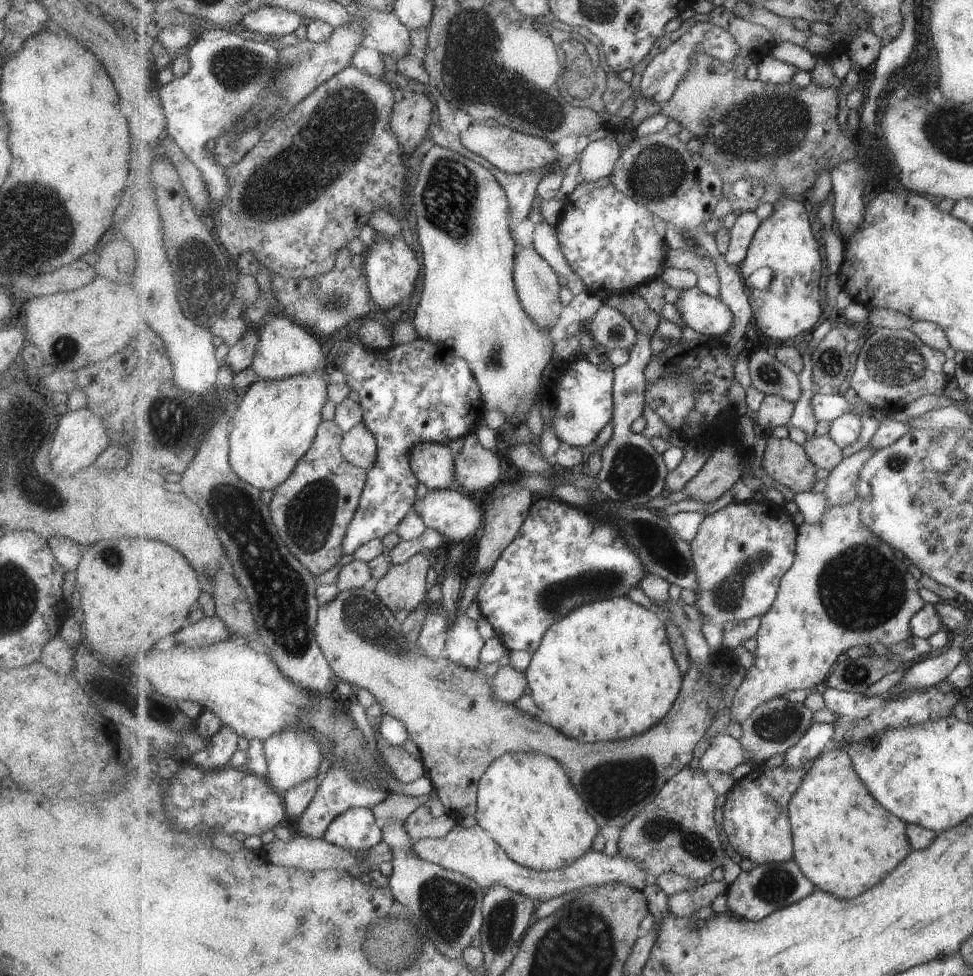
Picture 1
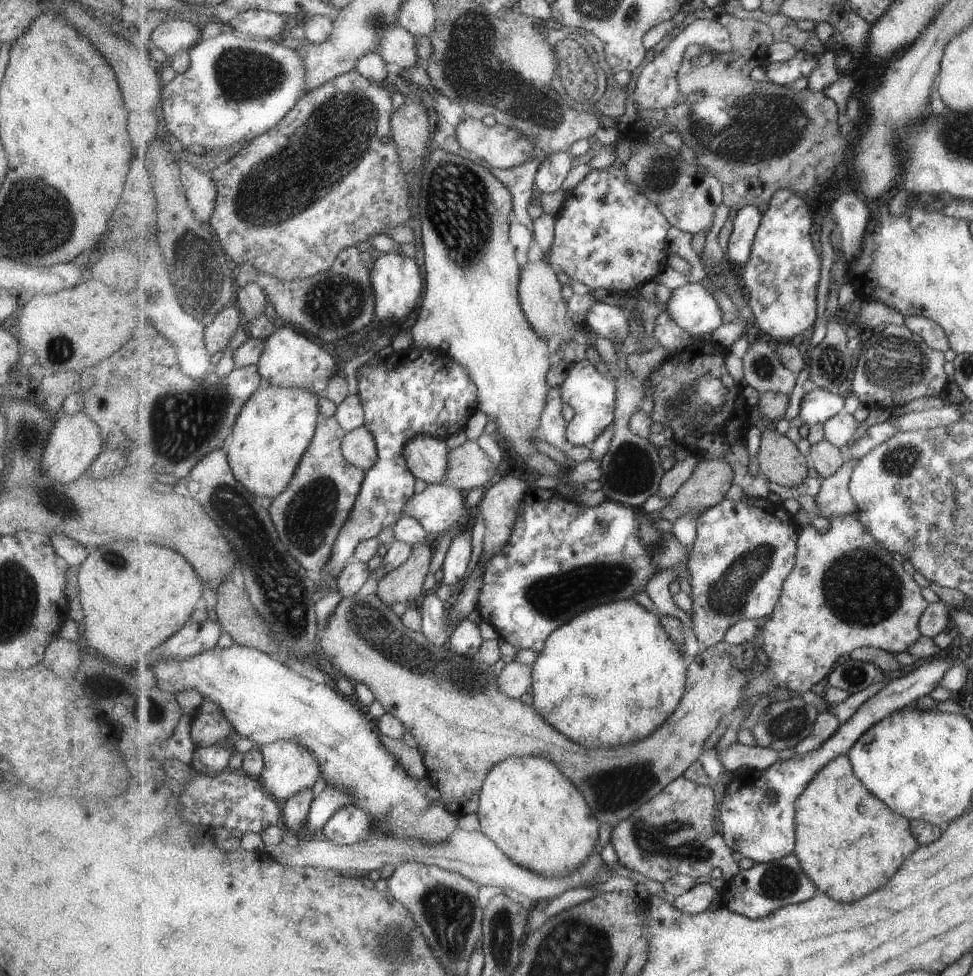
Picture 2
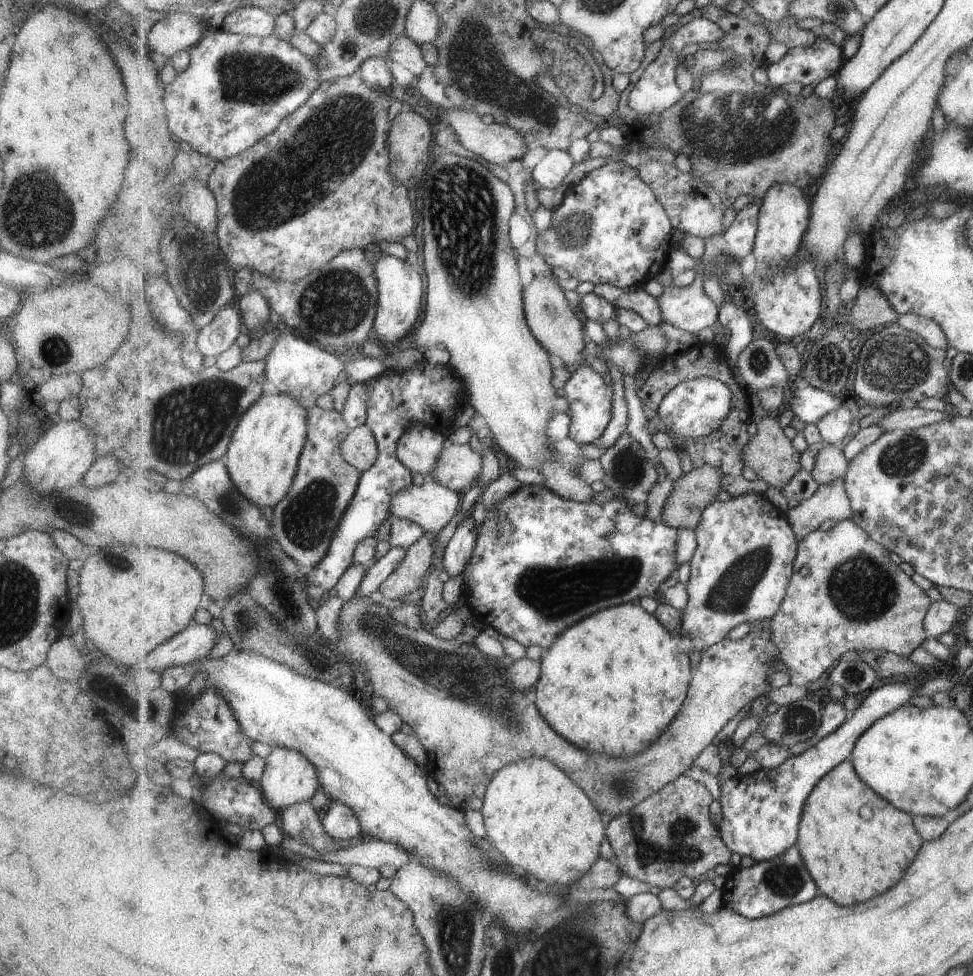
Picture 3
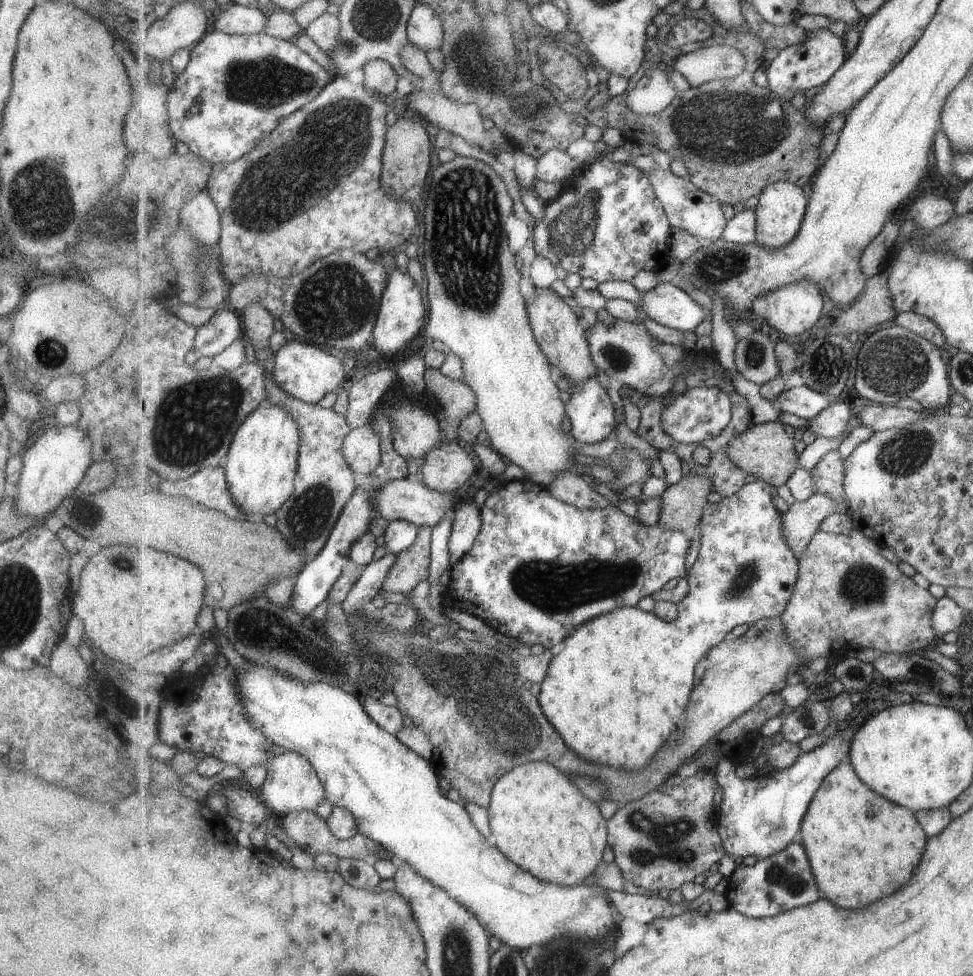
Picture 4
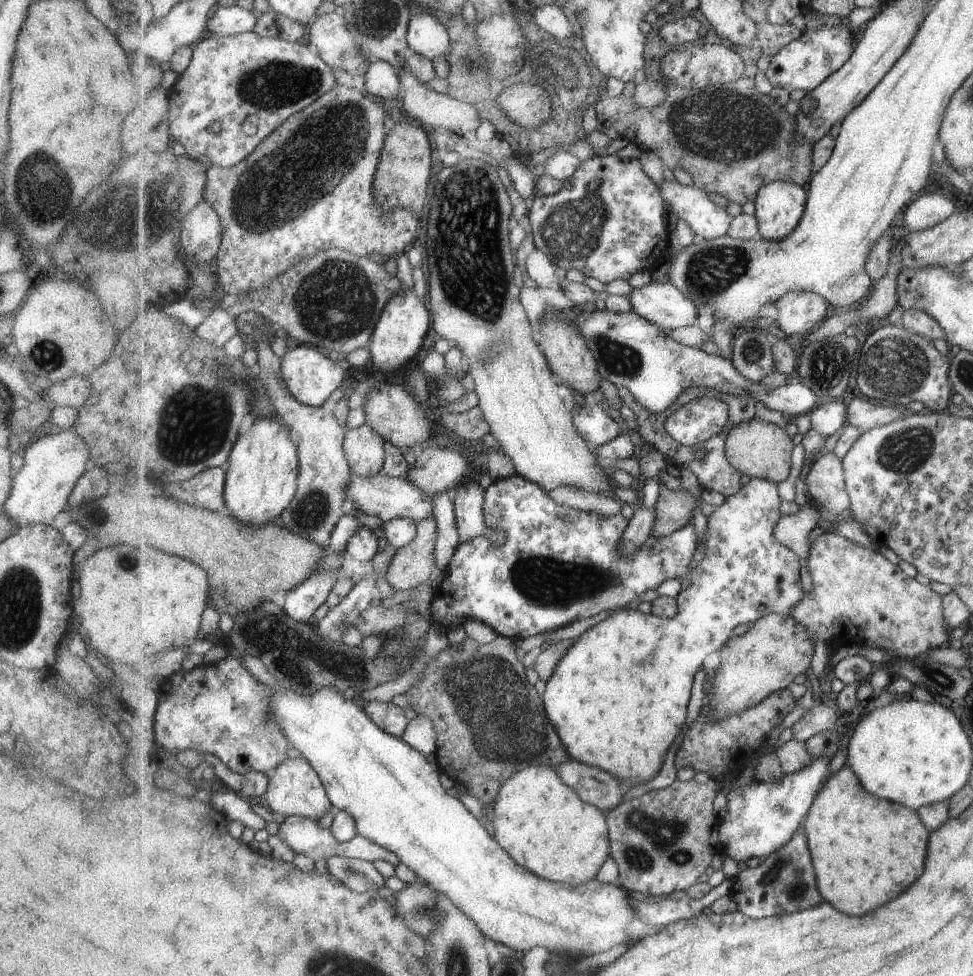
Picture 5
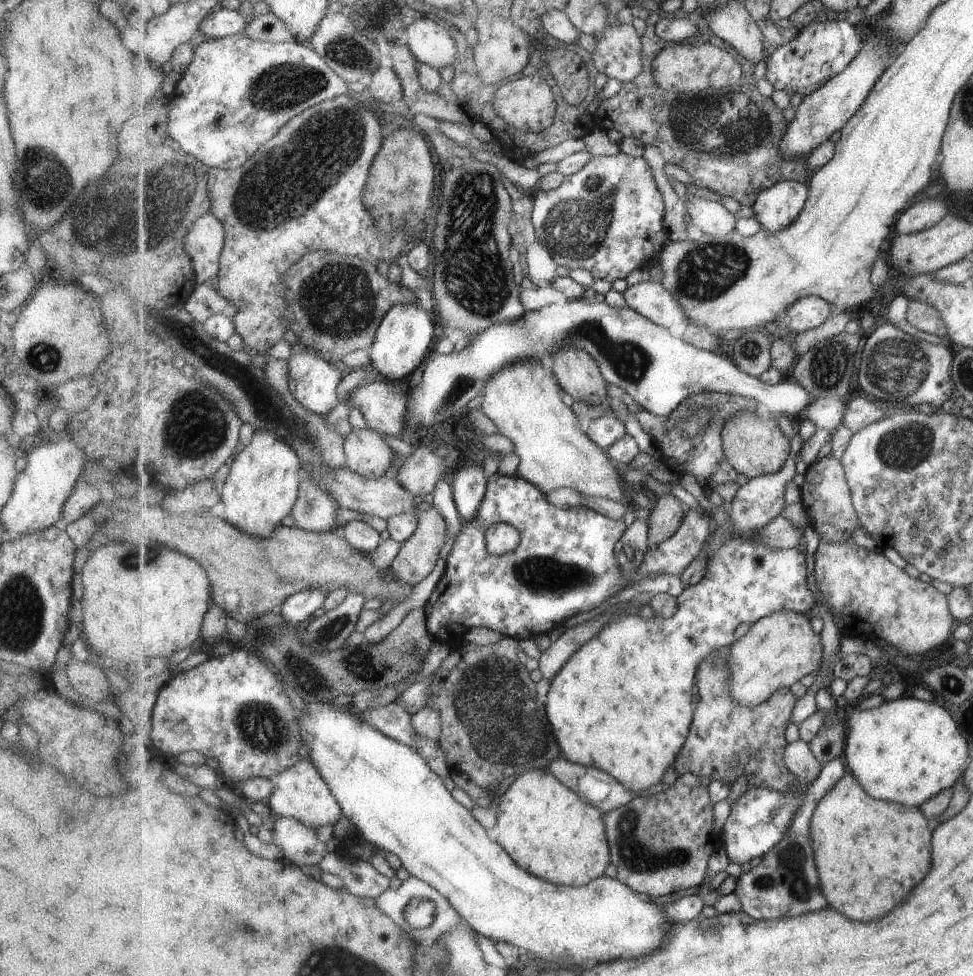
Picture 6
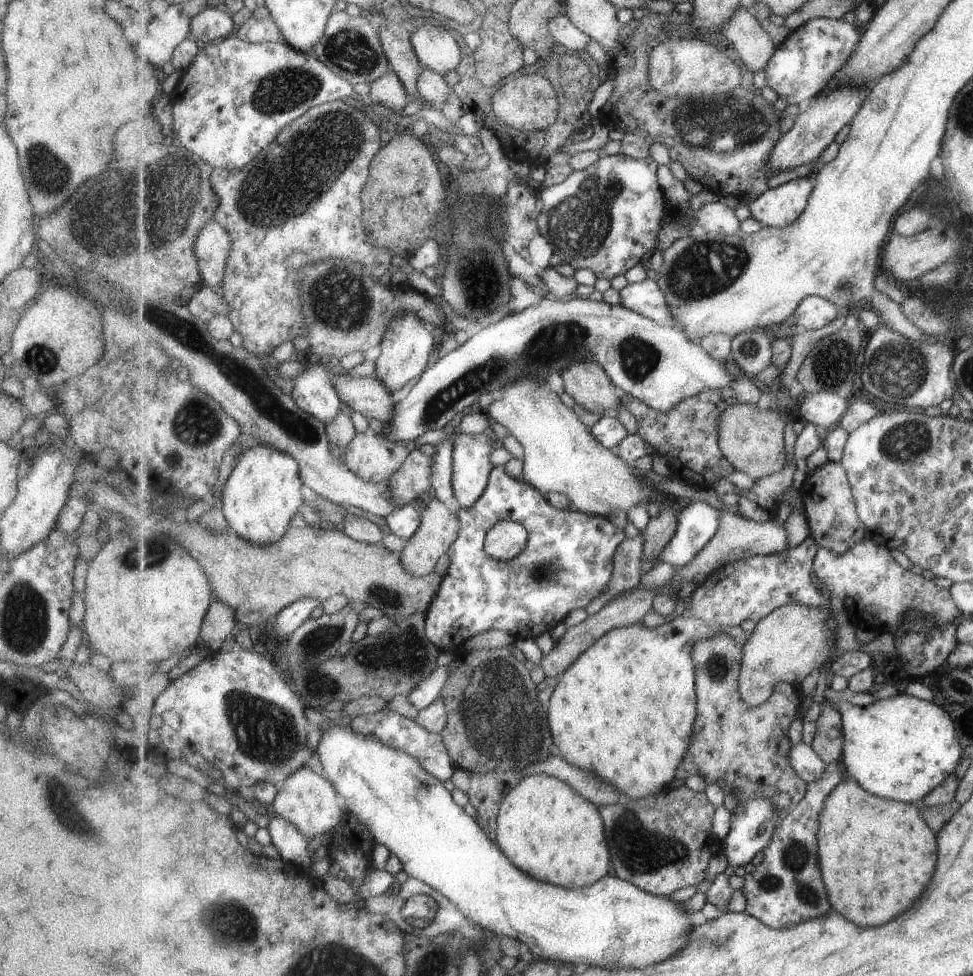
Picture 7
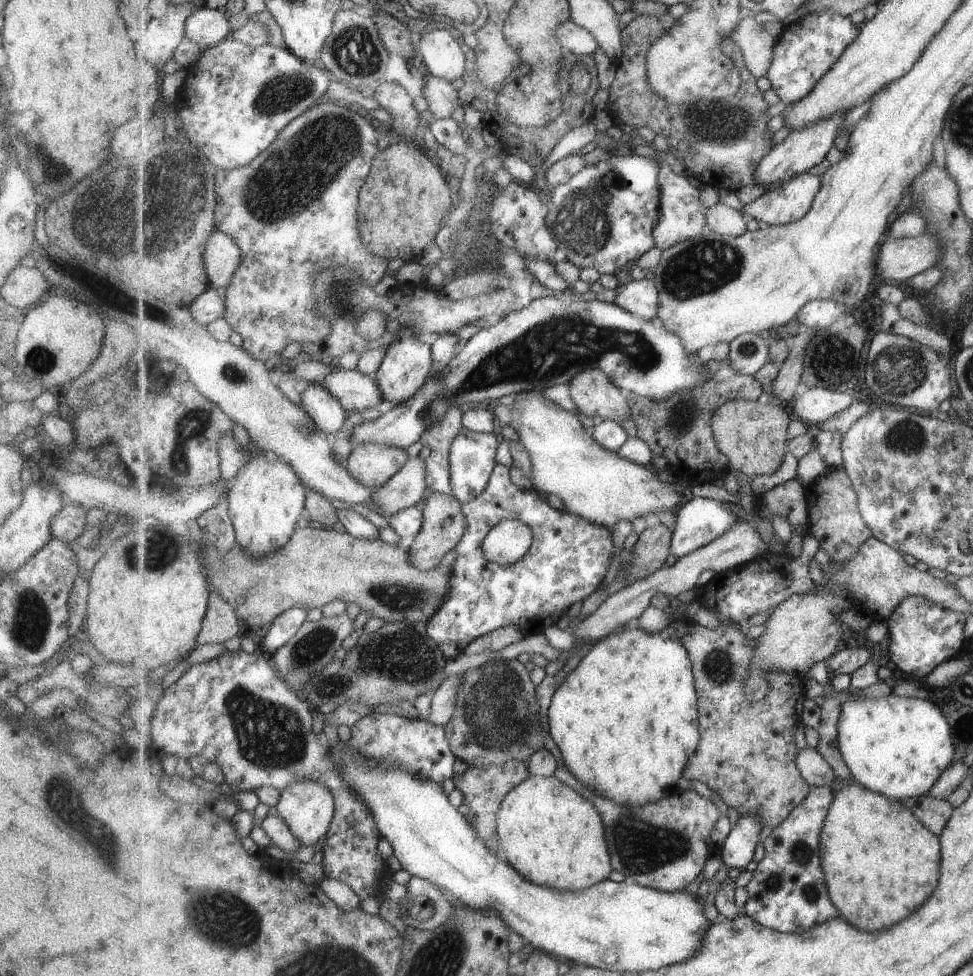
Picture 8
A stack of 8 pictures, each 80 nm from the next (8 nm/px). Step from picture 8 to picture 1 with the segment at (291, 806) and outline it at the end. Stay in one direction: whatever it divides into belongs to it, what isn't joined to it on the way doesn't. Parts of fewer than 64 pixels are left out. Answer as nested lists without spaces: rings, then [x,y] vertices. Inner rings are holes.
[[[290,729],[273,735],[264,742],[264,756],[271,786],[284,795],[290,788],[299,786],[303,781],[317,775],[323,762],[323,745],[312,736],[311,731]]]

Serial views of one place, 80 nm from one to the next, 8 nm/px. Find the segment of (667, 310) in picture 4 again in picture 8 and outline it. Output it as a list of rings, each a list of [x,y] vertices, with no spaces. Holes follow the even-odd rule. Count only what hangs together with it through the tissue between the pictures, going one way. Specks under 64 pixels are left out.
[[[631,279],[617,289],[615,303],[638,317],[657,320],[660,292],[654,279]]]

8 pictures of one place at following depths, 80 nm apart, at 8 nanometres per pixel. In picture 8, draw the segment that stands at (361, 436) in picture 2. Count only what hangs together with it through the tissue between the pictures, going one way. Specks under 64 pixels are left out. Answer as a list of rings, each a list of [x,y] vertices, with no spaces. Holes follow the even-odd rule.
[[[365,443],[353,448],[345,466],[363,486],[376,490],[399,473],[408,460],[407,449]]]

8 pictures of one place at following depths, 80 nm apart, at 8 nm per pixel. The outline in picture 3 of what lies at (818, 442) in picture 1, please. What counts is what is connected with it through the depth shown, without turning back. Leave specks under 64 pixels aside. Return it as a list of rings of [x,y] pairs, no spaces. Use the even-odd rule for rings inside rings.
[[[827,444],[816,456],[812,475],[820,486],[831,485],[835,481],[845,478],[850,462],[842,445]]]

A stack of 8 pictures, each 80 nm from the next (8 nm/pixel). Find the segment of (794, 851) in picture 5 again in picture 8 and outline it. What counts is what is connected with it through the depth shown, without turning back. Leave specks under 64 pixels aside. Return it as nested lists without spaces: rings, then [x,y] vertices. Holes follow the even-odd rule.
[[[812,786],[804,802],[785,822],[764,836],[765,855],[746,886],[748,899],[744,910],[753,920],[782,933],[804,933],[839,916],[827,892],[821,860],[821,833],[835,798],[833,787]]]

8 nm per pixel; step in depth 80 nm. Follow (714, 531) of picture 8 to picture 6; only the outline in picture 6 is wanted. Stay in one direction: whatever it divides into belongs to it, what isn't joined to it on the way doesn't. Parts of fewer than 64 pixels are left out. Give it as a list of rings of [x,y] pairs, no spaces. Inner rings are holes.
[[[499,470],[495,471],[488,478],[488,489],[481,503],[480,509],[477,510],[477,514],[473,517],[473,520],[463,520],[462,527],[457,535],[455,544],[453,545],[452,551],[448,556],[445,566],[445,571],[437,582],[435,590],[432,592],[430,598],[425,604],[425,608],[428,616],[428,631],[432,634],[433,638],[437,641],[441,641],[443,643],[450,643],[453,645],[463,645],[465,641],[465,634],[468,631],[471,631],[474,628],[486,628],[493,629],[497,632],[500,632],[505,637],[513,637],[516,639],[520,639],[522,642],[531,641],[534,637],[547,634],[554,630],[557,627],[561,627],[566,620],[569,620],[571,616],[575,616],[575,614],[579,614],[580,612],[589,612],[589,610],[593,610],[597,608],[603,600],[607,600],[609,596],[613,596],[616,592],[623,589],[627,585],[631,585],[635,582],[638,582],[644,576],[649,576],[649,574],[673,574],[679,575],[699,554],[701,554],[701,550],[703,550],[703,546],[705,546],[705,542],[707,542],[707,538],[709,538],[709,534],[711,534],[711,516],[705,511],[688,509],[685,514],[684,521],[681,522],[681,526],[679,530],[675,532],[675,534],[666,539],[664,543],[661,543],[658,547],[649,546],[648,552],[645,557],[645,562],[640,566],[638,570],[638,576],[629,581],[623,576],[623,570],[619,561],[616,557],[616,546],[617,543],[620,542],[621,537],[625,534],[625,531],[628,529],[627,524],[623,521],[623,519],[612,519],[609,516],[605,516],[604,514],[599,514],[592,509],[588,509],[583,506],[575,506],[570,508],[557,508],[557,506],[553,506],[549,500],[547,500],[547,496],[545,493],[532,482],[529,482],[527,479],[520,477],[518,474],[515,476],[509,476],[499,472]],[[499,523],[509,523],[513,526],[516,526],[522,534],[522,541],[519,545],[519,548],[515,552],[507,553],[506,555],[498,557],[497,555],[492,555],[487,550],[486,545],[486,532],[487,529],[494,524]]]

